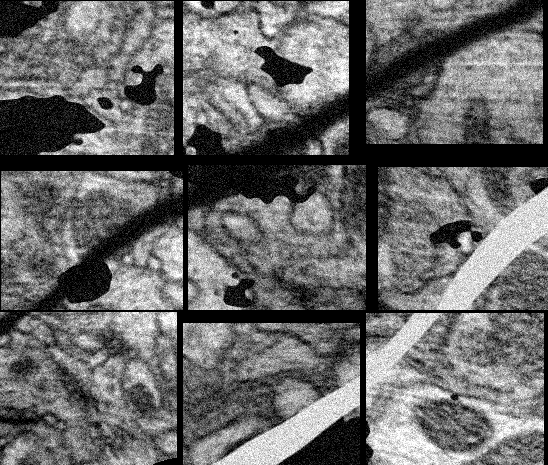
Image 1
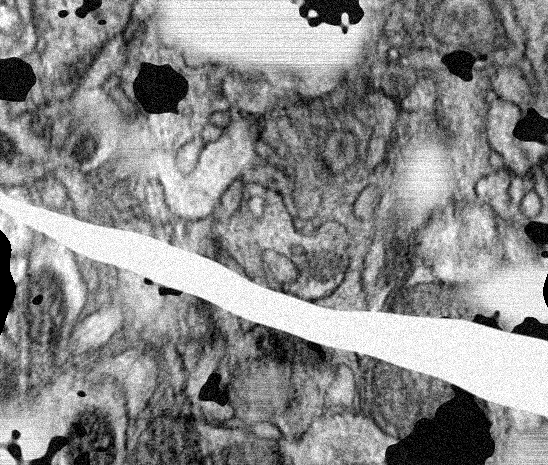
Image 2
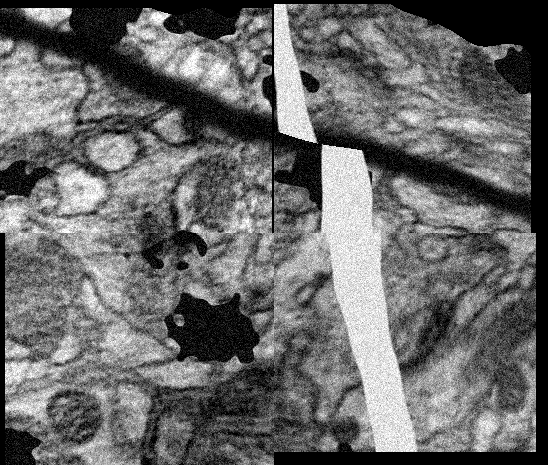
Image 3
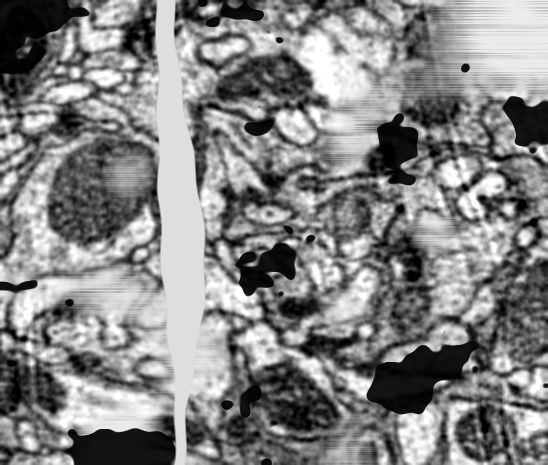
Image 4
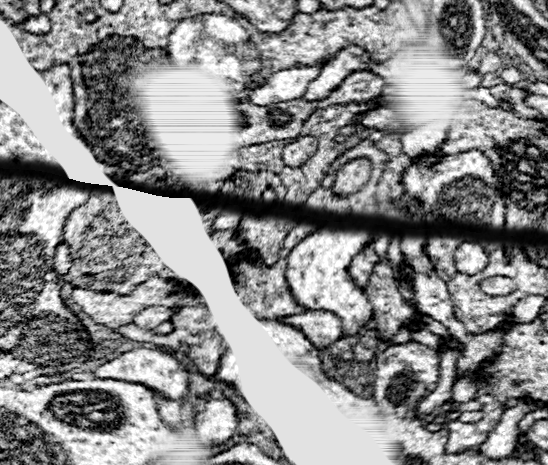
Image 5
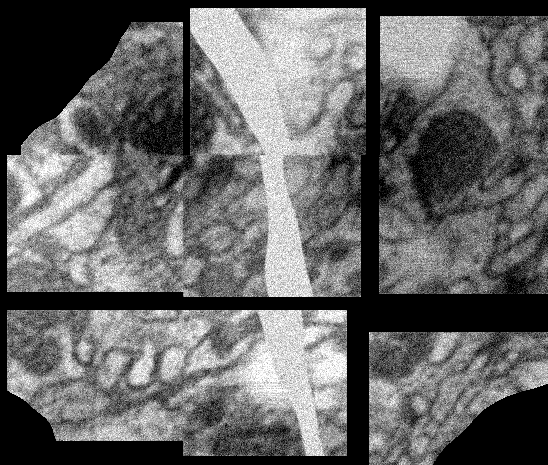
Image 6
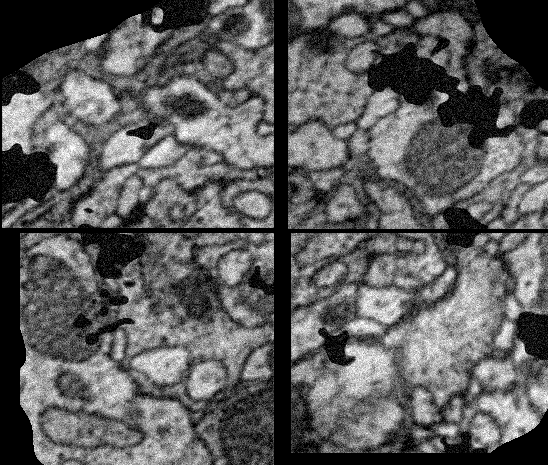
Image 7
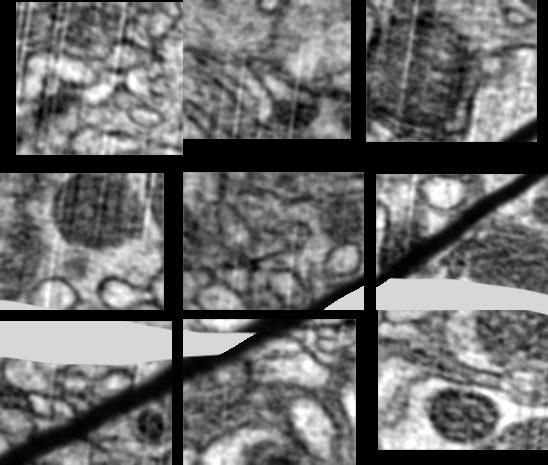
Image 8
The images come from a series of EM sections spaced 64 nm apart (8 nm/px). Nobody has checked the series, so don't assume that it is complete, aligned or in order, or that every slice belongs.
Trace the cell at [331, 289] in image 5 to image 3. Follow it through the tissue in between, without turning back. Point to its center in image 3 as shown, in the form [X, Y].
[253, 385]

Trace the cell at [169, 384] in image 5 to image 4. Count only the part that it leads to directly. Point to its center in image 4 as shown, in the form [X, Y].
[419, 427]

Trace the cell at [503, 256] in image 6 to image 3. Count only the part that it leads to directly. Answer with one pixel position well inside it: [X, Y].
[400, 98]

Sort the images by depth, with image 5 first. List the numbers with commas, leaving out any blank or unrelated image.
5, 2, 1, 8, 7, 3, 4, 6

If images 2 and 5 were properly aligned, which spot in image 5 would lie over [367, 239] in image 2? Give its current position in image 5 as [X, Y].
[261, 151]

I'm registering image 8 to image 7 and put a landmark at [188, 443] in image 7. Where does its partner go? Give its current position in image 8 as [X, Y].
[482, 120]

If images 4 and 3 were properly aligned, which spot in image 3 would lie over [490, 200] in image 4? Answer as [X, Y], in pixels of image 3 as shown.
[66, 190]

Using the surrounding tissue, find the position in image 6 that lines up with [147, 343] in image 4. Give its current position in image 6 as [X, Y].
[335, 68]

